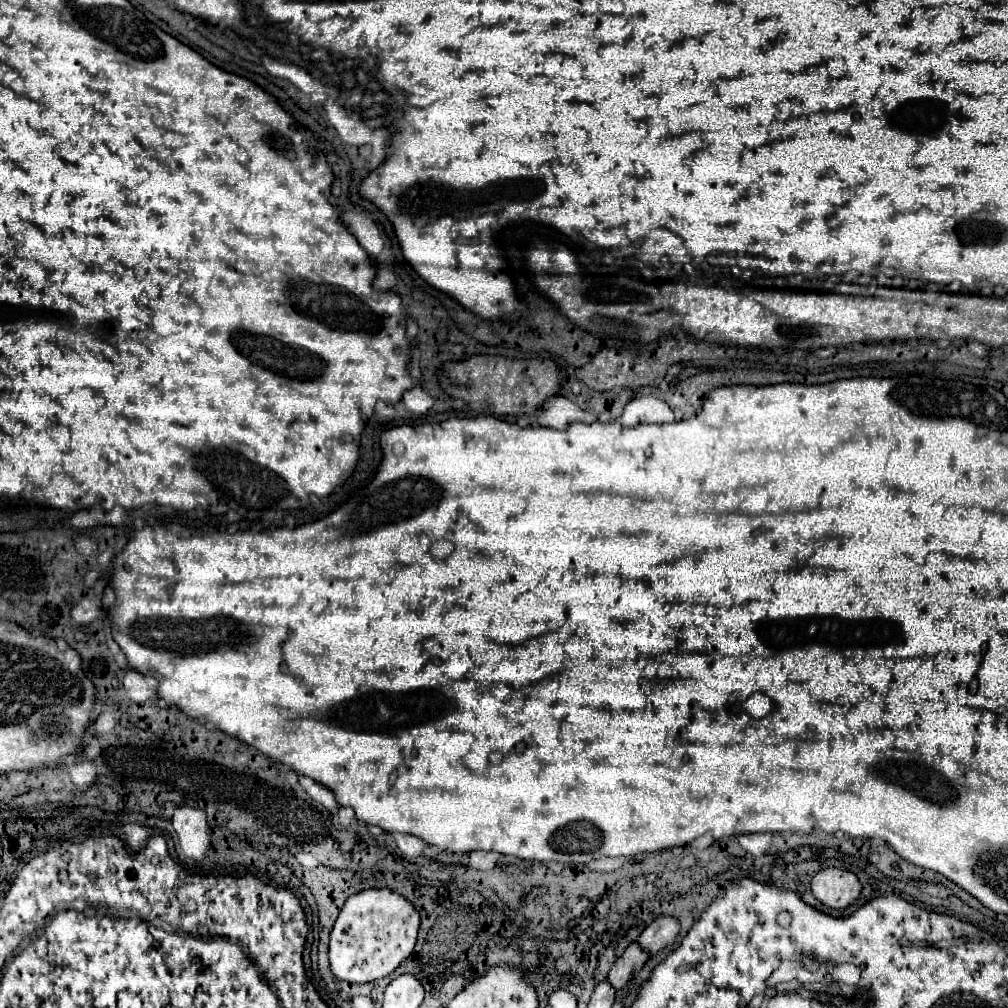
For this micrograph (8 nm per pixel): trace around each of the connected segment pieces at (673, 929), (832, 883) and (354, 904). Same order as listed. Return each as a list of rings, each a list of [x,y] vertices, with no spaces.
[[[662,916],[662,918],[654,920],[652,924],[648,924],[644,928],[636,942],[650,956],[656,956],[658,952],[662,952],[662,950],[666,950],[668,946],[674,944],[674,938],[676,938],[678,930],[680,930],[680,924],[678,924],[676,918]]]
[[[840,868],[820,870],[812,878],[812,894],[816,896],[816,900],[834,910],[844,910],[854,904],[860,898],[860,892],[862,886],[858,878],[852,872]]]
[[[388,888],[362,890],[346,900],[330,932],[330,970],[338,980],[366,984],[392,974],[412,952],[420,916],[412,904]]]

